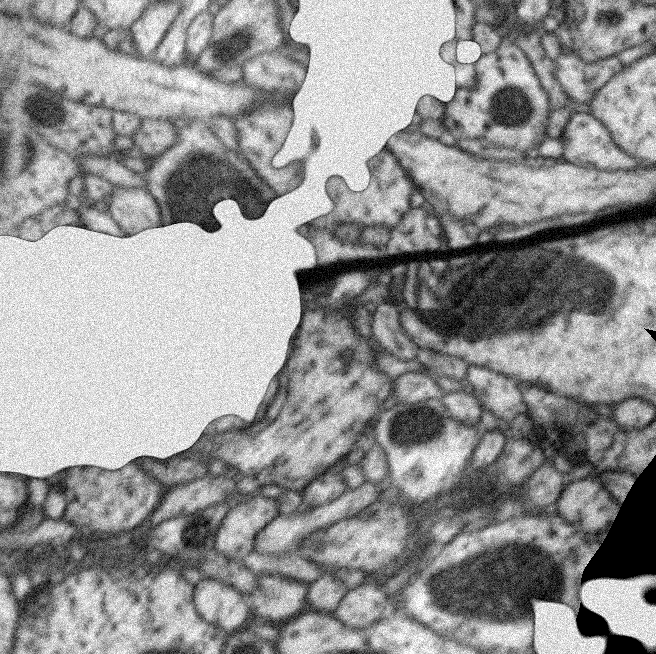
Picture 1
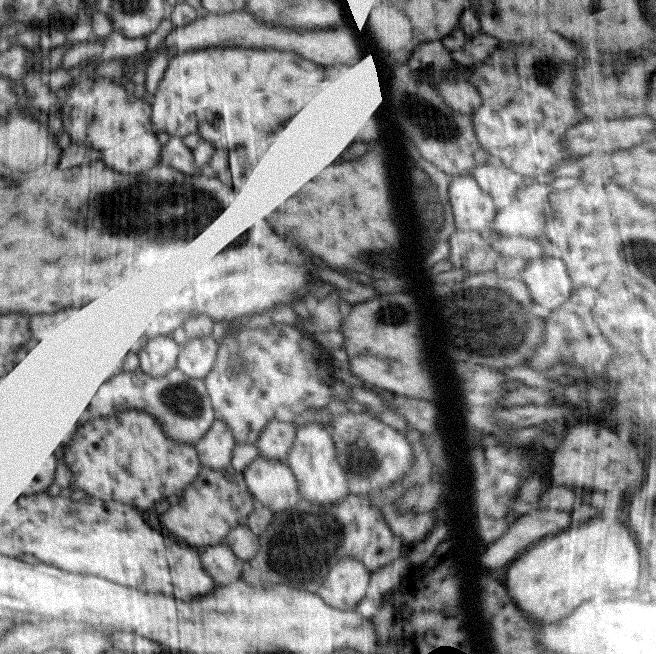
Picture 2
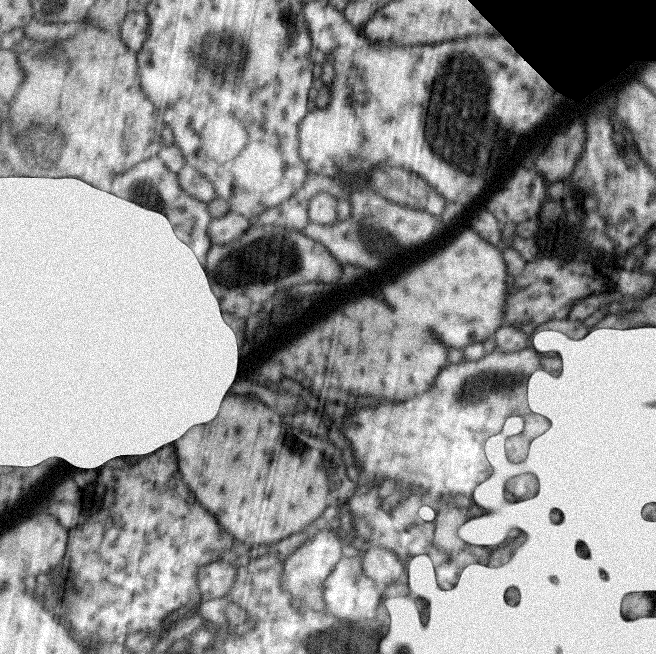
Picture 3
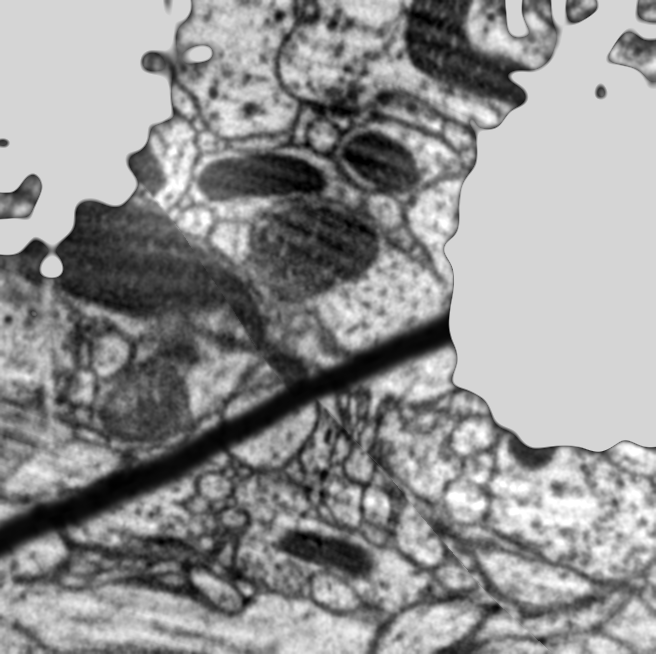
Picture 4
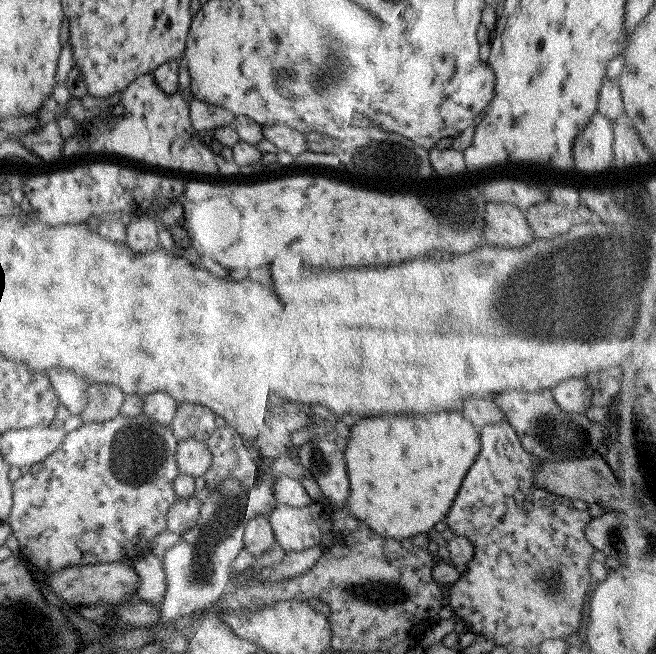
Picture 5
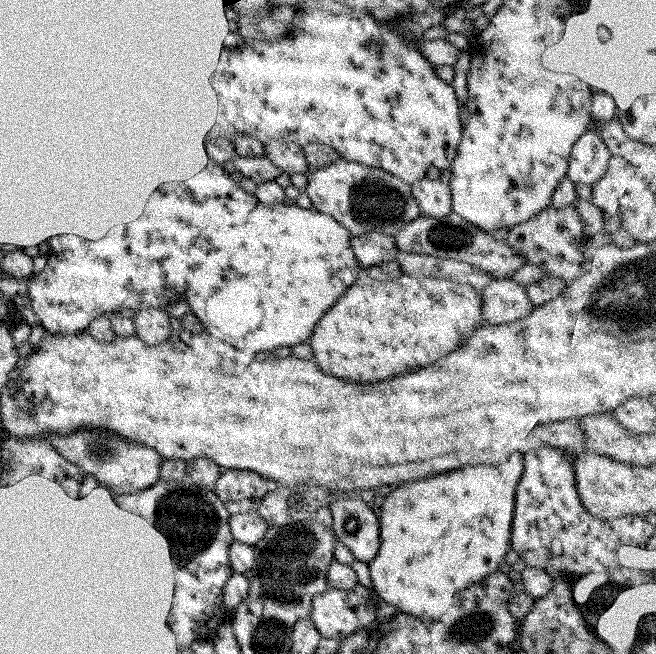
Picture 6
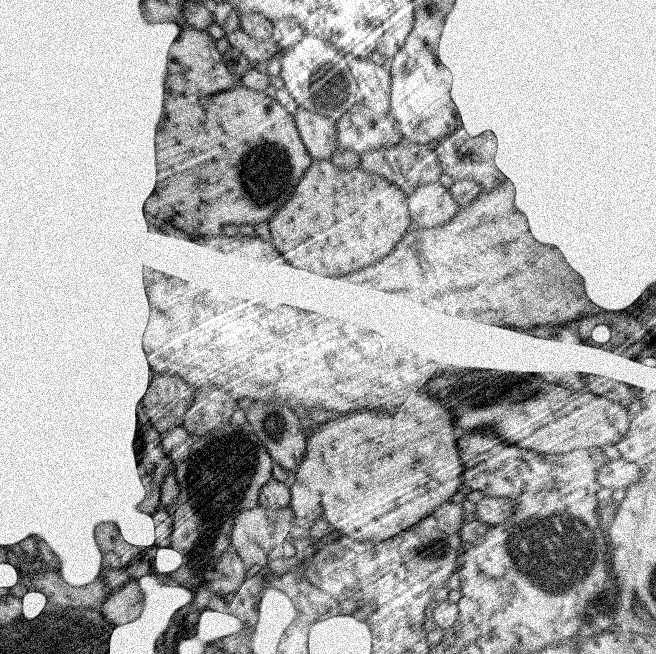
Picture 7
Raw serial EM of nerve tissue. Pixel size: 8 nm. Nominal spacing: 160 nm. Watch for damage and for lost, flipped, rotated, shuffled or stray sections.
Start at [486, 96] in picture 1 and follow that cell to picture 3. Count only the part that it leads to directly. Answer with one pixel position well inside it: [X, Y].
[517, 195]

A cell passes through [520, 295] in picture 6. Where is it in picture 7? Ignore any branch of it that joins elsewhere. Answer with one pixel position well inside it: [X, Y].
[429, 205]

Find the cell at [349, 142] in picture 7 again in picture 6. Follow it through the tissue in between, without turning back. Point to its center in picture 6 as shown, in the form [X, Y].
[450, 239]

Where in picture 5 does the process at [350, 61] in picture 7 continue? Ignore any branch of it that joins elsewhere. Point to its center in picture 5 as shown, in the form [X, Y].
[447, 163]

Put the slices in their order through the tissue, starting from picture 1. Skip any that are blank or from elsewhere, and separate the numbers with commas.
1, 2, 3, 4, 5, 6, 7

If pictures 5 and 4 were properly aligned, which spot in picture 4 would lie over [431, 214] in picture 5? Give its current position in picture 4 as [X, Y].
[329, 272]

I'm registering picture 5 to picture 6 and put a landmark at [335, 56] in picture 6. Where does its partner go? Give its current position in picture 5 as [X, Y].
[348, 63]

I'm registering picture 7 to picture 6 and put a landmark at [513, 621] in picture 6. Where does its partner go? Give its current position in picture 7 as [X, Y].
[444, 548]

